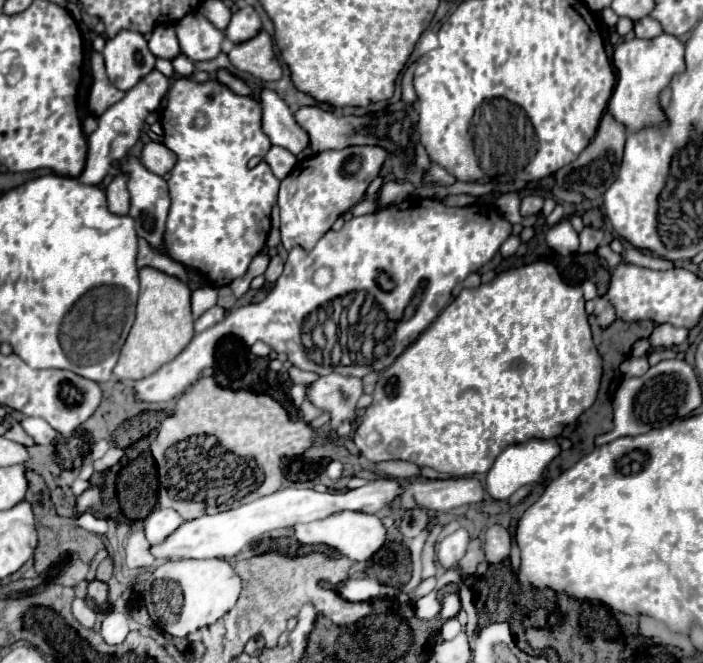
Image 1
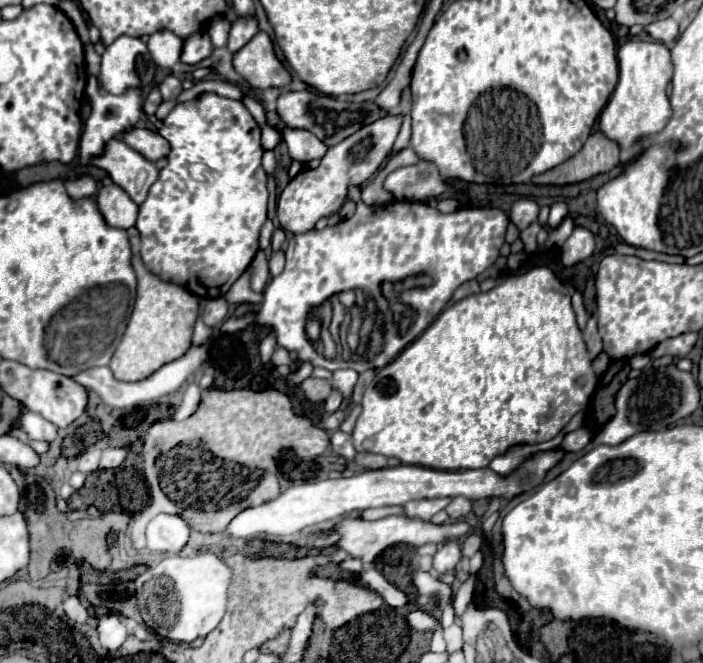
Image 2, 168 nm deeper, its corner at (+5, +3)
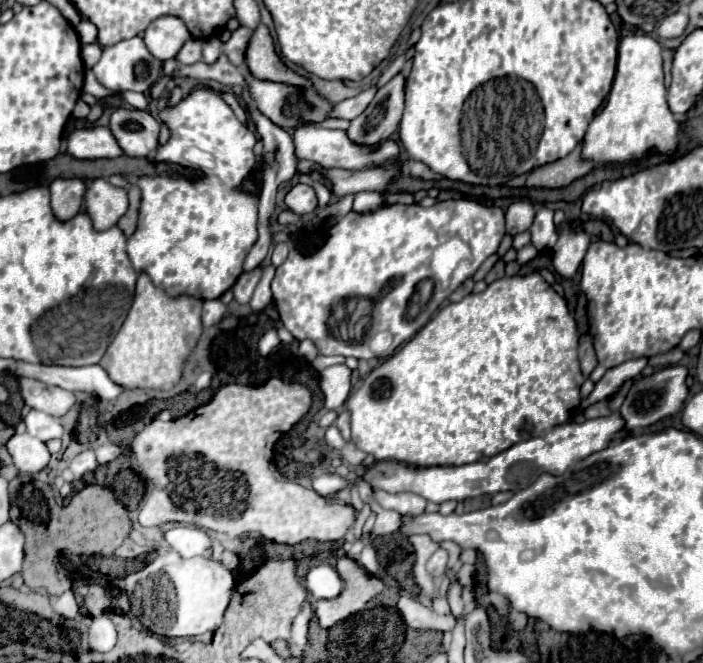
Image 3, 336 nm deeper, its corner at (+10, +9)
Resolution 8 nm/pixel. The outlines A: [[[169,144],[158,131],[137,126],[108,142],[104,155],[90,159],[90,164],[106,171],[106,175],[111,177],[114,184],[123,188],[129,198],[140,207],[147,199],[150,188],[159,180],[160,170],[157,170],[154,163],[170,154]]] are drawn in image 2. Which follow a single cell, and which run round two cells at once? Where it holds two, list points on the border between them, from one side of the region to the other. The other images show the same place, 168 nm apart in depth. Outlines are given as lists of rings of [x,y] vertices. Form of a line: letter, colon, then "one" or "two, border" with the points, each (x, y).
A: two, border (121, 137), (129, 146), (154, 162)

